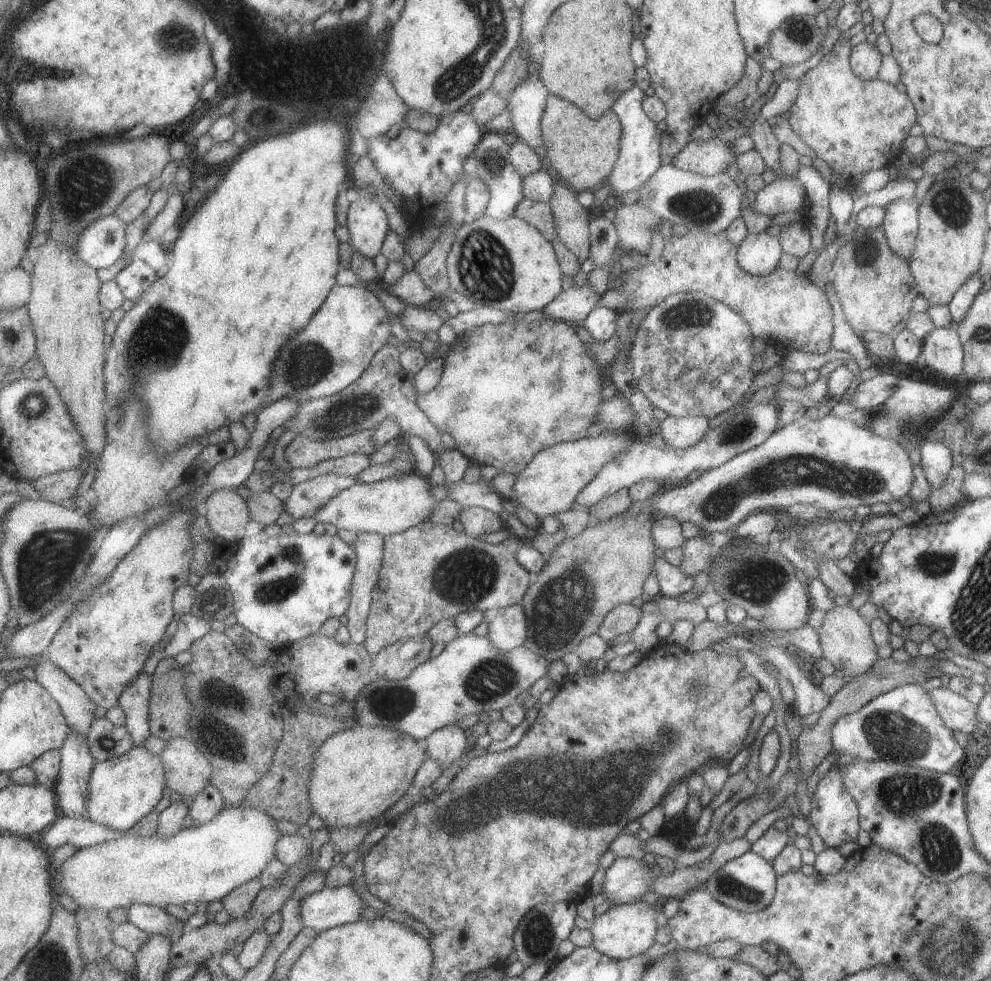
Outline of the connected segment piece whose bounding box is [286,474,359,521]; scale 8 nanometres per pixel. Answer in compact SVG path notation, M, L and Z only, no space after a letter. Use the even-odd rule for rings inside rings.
M325 474L318 478L297 484L291 496L286 500L287 512L294 517L294 521L302 518L315 517L324 506L328 506L343 490L358 484L357 476L342 476L341 474Z

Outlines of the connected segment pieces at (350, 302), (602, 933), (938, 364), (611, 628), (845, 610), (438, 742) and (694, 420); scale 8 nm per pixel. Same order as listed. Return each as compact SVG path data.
M362 283L336 285L324 310L292 342L284 346L272 378L272 403L283 398L300 402L332 396L352 386L367 373L376 355L388 346L393 314L382 300Z
M644 901L634 904L624 904L624 906L614 906L609 908L596 921L590 923L590 932L592 932L592 946L600 950L602 954L608 954L614 959L629 959L636 955L642 955L656 943L656 931L658 925L657 908Z
M936 327L923 340L920 365L944 378L958 378L964 366L964 349L954 328Z
M632 603L615 606L615 609L604 618L598 634L600 638L610 642L620 634L631 633L636 628L637 622L640 622L640 616L640 608Z
M836 605L832 610L826 611L822 626L816 629L823 658L828 660L836 670L844 671L845 679L853 679L872 670L872 666L880 660L878 650L871 635L871 626L864 620L858 611L849 605Z
M465 724L446 726L425 741L429 756L438 760L446 769L468 754L469 743Z
M669 415L661 423L661 432L664 440L670 447L685 449L696 446L704 434L710 430L708 417L673 417Z

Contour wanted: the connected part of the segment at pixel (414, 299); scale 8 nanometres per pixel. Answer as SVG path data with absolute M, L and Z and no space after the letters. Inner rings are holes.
M415 269L408 271L398 284L394 285L393 294L397 295L406 304L426 306L432 302L437 294L424 282L424 277Z

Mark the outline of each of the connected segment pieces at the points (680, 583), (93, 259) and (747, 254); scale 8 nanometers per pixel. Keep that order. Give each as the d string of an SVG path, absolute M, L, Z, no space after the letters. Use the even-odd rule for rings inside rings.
M664 556L655 560L656 576L660 584L660 595L676 598L686 594L694 586L694 576L686 576L682 570L670 564Z
M110 215L97 220L80 237L78 254L90 266L102 270L128 255L128 223Z
M768 232L748 233L737 247L738 264L752 276L768 276L779 267L782 244L778 237Z

